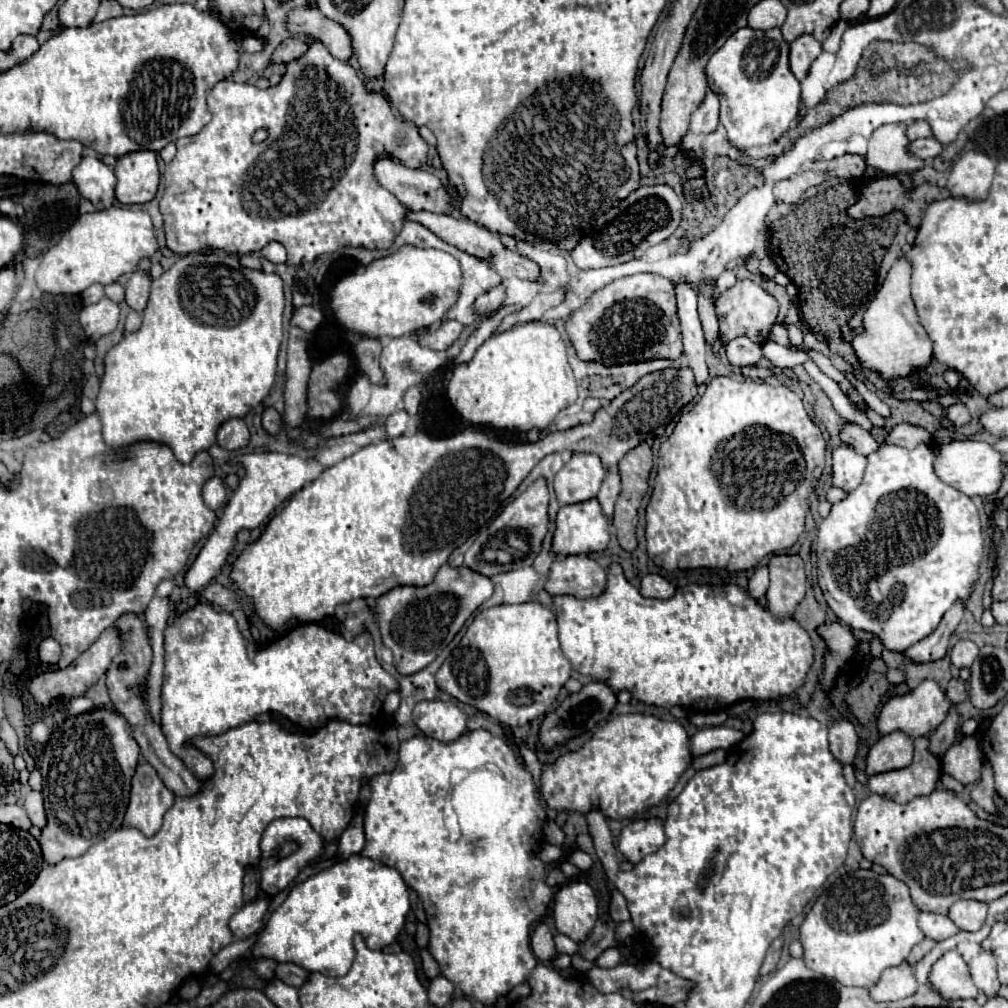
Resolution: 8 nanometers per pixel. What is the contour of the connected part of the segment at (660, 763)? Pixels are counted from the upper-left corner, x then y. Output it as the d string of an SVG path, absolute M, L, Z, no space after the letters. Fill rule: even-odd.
M640 712L620 714L614 716L610 722L606 722L592 736L592 740L588 740L578 752L564 754L554 766L548 766L542 772L542 794L548 806L554 810L578 810L586 814L592 806L598 806L608 818L624 820L642 814L652 806L658 806L666 798L666 794L676 786L678 778L688 768L690 760L692 760L690 740L686 728L680 722L660 720L652 714L640 714Z

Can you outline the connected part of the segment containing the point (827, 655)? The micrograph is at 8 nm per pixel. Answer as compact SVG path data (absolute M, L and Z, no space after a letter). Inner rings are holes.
M830 622L822 624L816 628L820 638L826 642L826 652L824 652L824 668L820 674L818 688L824 692L830 692L834 686L834 680L840 672L840 668L846 664L846 660L856 652L858 640L854 638L852 630L846 628L840 622Z

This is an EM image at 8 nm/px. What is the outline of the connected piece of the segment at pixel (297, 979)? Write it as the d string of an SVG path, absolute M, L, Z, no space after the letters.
M278 964L276 978L282 982L288 982L288 986L300 988L308 980L308 972L296 964Z

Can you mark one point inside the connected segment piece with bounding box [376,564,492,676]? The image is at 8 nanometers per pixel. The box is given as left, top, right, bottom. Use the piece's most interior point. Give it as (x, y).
(416, 631)

